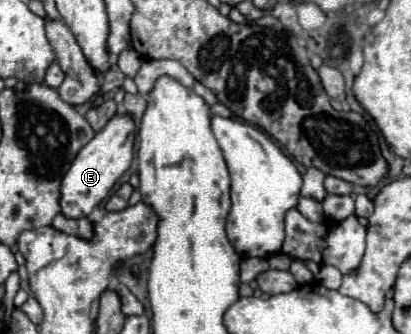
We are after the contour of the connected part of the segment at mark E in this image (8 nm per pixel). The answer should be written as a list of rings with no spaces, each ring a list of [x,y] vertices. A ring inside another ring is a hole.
[[[116,115],[108,125],[96,133],[96,137],[84,145],[74,157],[70,169],[62,177],[60,207],[68,219],[88,217],[90,211],[108,197],[114,183],[124,175],[134,157],[134,121],[128,115]]]

